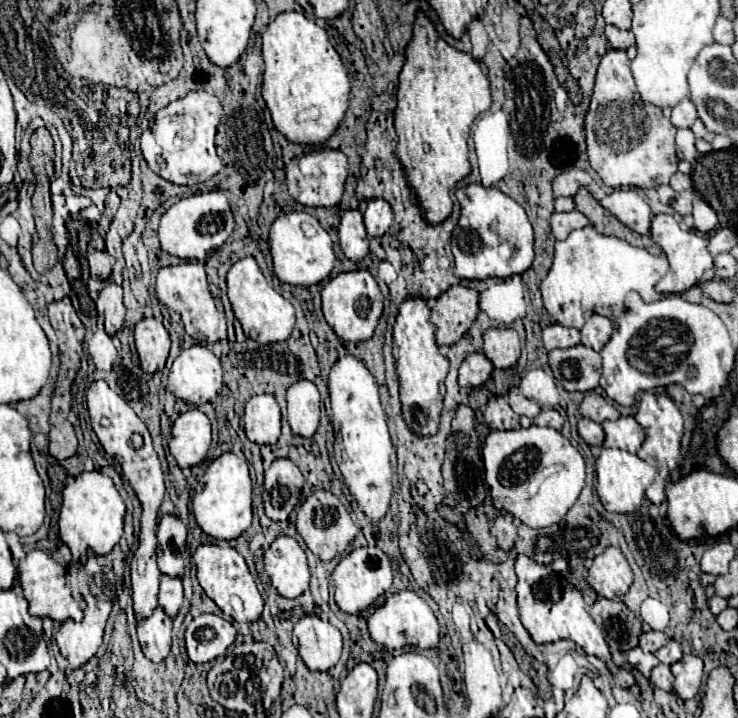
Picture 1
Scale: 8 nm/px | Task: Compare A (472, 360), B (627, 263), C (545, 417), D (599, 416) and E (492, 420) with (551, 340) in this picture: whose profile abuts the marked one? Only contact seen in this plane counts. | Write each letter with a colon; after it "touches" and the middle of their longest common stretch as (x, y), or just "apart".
A: apart
B: touches (566, 326)
C: apart
D: apart
E: apart

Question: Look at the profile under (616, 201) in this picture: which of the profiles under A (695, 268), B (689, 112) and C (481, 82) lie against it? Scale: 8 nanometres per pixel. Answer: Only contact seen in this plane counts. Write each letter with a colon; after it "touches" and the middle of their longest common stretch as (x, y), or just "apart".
A: touches (650, 225)
B: apart
C: apart

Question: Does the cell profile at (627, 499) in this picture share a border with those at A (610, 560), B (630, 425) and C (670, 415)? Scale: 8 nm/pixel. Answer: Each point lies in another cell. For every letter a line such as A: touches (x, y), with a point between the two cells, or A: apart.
A: apart
B: touches (619, 449)
C: touches (652, 467)

